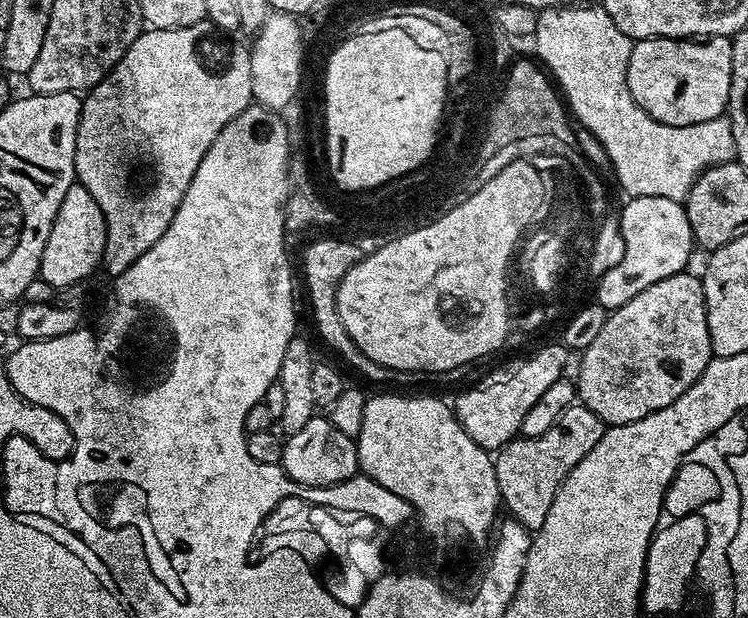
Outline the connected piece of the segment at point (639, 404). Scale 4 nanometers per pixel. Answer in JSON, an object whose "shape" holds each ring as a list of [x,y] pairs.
{"shape":[[[685,270],[670,278],[662,278],[662,282],[654,282],[654,286],[626,302],[626,306],[615,309],[594,342],[583,349],[580,373],[574,376],[576,395],[579,403],[592,410],[605,425],[629,424],[670,406],[713,360],[704,286],[699,275],[691,276],[690,273]]]}

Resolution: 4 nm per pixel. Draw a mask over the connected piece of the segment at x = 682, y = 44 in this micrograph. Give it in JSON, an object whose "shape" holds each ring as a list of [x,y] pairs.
{"shape":[[[655,36],[633,43],[626,82],[634,102],[666,126],[694,126],[725,115],[732,85],[732,41],[727,36],[671,40]]]}

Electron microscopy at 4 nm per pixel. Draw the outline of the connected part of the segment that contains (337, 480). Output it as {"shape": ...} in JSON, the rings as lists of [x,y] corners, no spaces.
{"shape":[[[317,414],[310,422],[306,422],[306,426],[302,426],[302,430],[291,433],[284,440],[282,467],[291,480],[297,480],[311,488],[327,488],[330,484],[341,484],[342,481],[357,475],[356,441],[338,430],[328,418]]]}

